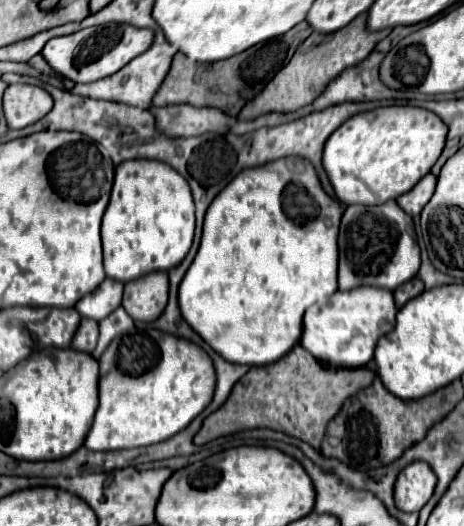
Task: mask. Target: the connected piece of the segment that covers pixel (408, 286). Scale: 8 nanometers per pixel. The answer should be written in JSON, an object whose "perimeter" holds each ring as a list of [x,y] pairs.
{"perimeter":[[[413,277],[411,281],[407,281],[401,287],[397,287],[397,291],[393,291],[395,293],[395,305],[401,309],[409,299],[417,297],[423,289],[425,289],[423,287],[423,281],[419,277]]]}

